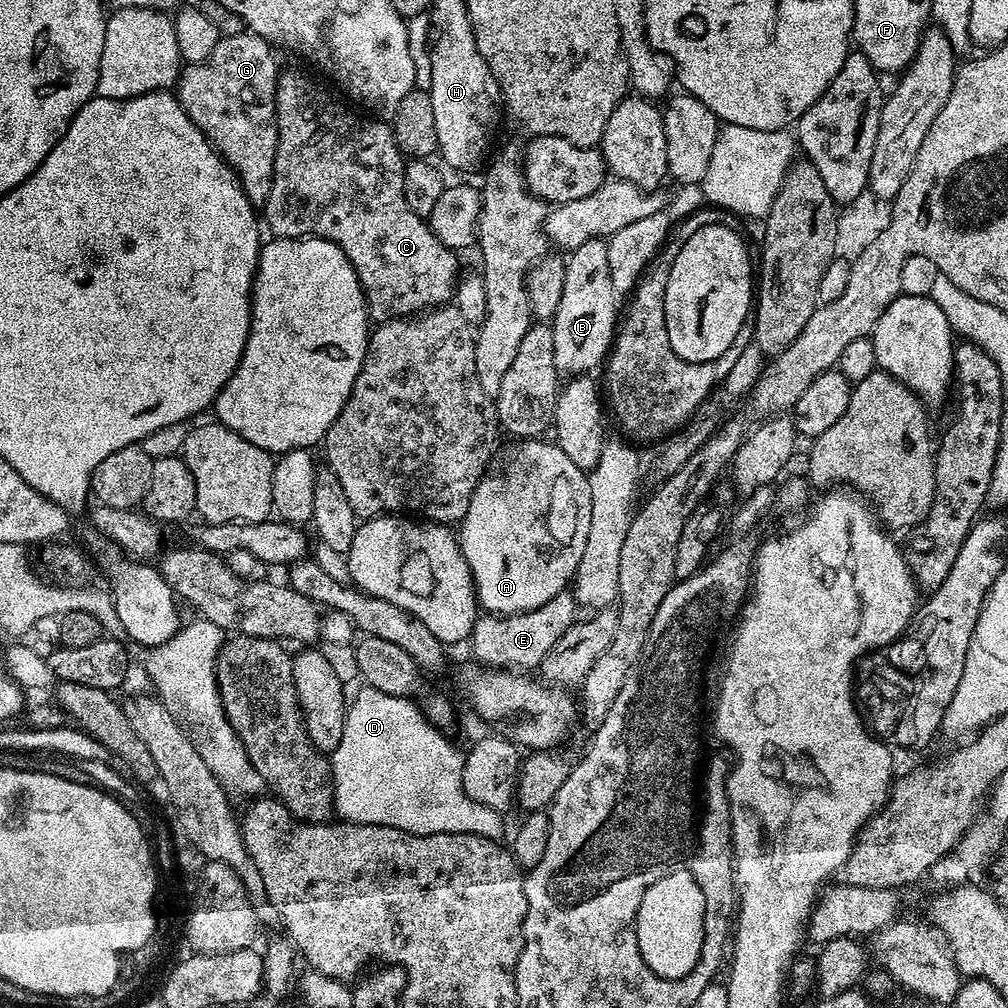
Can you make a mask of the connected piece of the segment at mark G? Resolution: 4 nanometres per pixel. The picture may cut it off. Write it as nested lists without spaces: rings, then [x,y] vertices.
[[[245,30],[242,34],[225,36],[214,48],[214,54],[201,64],[189,64],[181,71],[175,85],[174,95],[180,99],[182,110],[202,130],[202,134],[212,143],[220,157],[231,166],[236,177],[240,179],[244,193],[253,205],[263,205],[270,194],[272,171],[276,157],[276,56],[273,45],[261,36]]]

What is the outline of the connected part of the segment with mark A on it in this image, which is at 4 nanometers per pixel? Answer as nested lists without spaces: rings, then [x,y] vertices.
[[[524,438],[508,452],[504,465],[495,472],[489,471],[474,490],[474,498],[470,498],[470,510],[466,510],[464,519],[458,525],[460,549],[472,571],[472,580],[476,583],[476,598],[479,607],[485,613],[498,616],[513,616],[519,612],[533,612],[538,606],[550,602],[559,592],[565,591],[573,583],[578,562],[582,562],[582,554],[586,550],[586,534],[590,534],[590,486],[585,469],[574,466],[566,454],[554,442],[547,444],[544,438]]]

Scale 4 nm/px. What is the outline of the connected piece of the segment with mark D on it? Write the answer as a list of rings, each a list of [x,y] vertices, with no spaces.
[[[369,686],[362,688],[347,705],[342,742],[334,753],[332,787],[335,815],[349,824],[390,826],[419,836],[457,832],[499,841],[504,832],[505,817],[490,806],[472,800],[464,792],[465,757],[443,736],[445,733],[439,727],[433,727],[421,712],[421,705],[409,697],[391,697]]]

